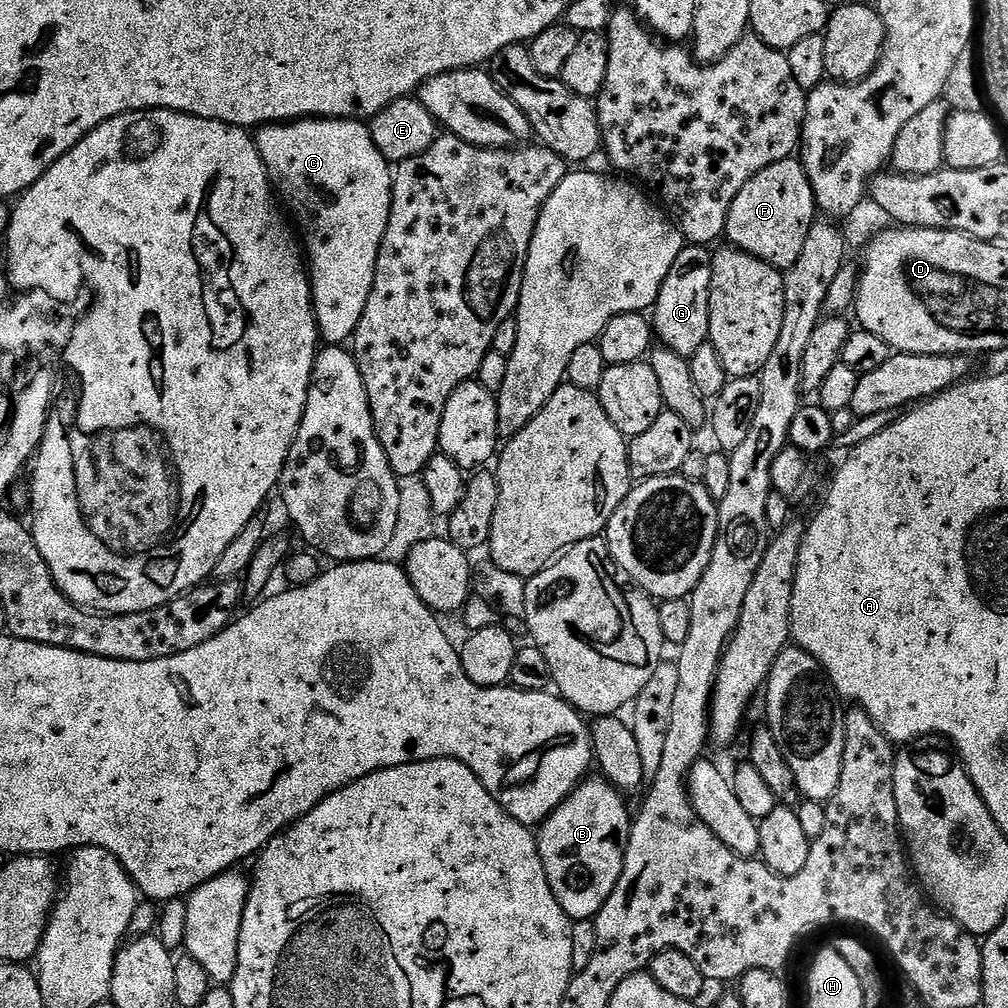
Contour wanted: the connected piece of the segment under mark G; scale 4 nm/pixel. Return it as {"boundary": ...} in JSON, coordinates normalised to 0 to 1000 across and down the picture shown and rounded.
{"boundary":[[[681,244],[669,256],[661,280],[645,310],[649,333],[658,344],[684,354],[692,347],[692,343],[703,340],[702,336],[702,297],[706,279],[707,251],[698,244]]]}

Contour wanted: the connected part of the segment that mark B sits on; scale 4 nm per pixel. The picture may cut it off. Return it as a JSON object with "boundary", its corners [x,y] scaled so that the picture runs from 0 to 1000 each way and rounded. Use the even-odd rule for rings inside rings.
{"boundary":[[[599,772],[580,773],[535,818],[532,838],[542,863],[542,871],[554,899],[564,913],[585,913],[597,903],[597,899],[609,887],[609,879],[619,862],[619,843],[623,836],[625,806],[619,799],[620,791]]]}

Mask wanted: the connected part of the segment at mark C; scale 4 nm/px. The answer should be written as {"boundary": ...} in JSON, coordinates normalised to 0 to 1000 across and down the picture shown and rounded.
{"boundary":[[[307,117],[275,121],[253,132],[254,148],[266,170],[277,197],[286,201],[293,225],[302,233],[300,246],[310,280],[310,306],[313,309],[313,323],[320,340],[341,343],[353,331],[355,319],[363,308],[375,260],[375,248],[387,220],[390,168],[387,160],[371,145],[364,122],[356,119],[326,119]]]}

